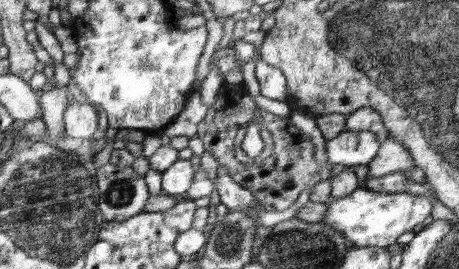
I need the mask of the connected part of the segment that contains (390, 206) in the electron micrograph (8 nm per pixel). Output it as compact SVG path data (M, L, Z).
M359 187L343 198L333 198L328 202L328 209L322 222L337 229L337 232L352 242L354 246L388 248L397 243L397 239L405 232L411 232L417 224L421 224L431 214L429 198L415 193L380 193L371 189Z

